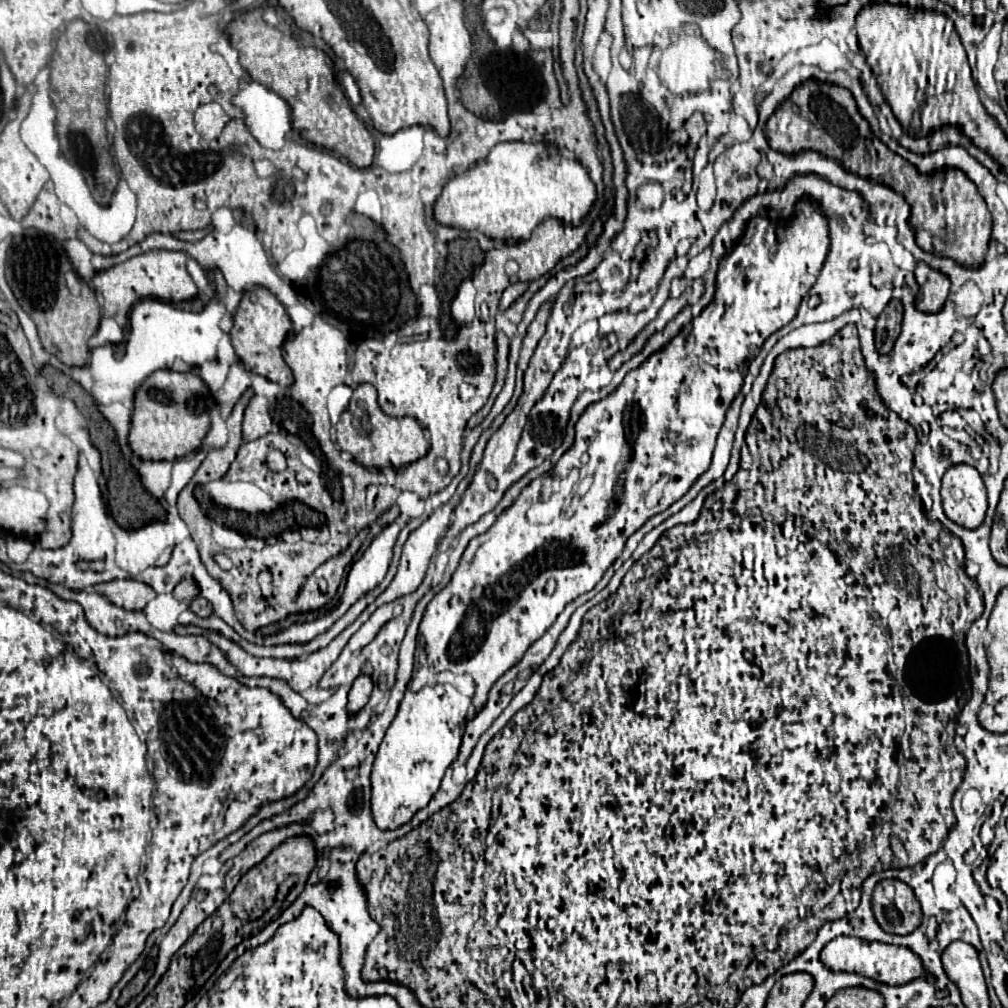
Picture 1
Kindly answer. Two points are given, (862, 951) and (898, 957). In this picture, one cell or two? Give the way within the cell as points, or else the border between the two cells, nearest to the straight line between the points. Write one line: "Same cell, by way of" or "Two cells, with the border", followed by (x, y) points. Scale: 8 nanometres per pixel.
Same cell, by way of (877, 953)

